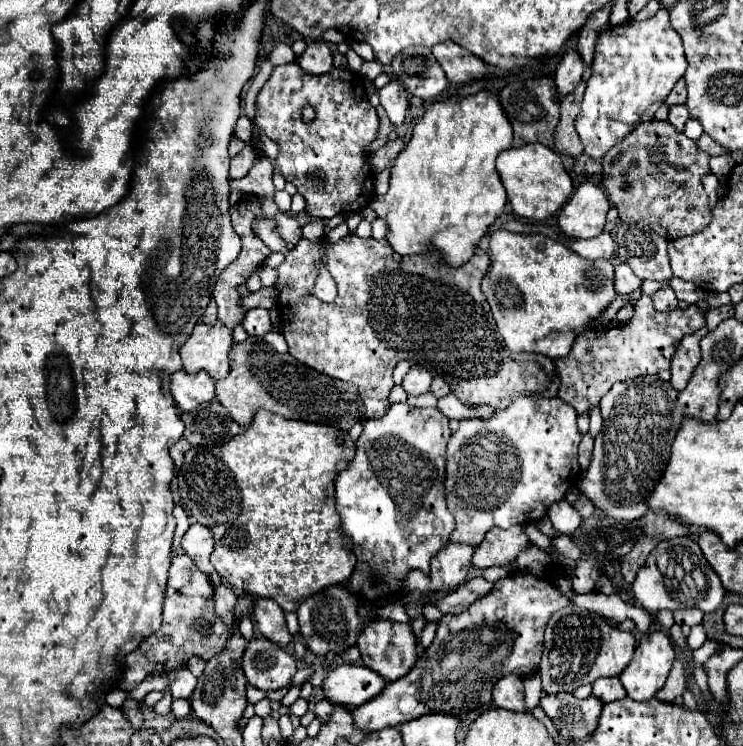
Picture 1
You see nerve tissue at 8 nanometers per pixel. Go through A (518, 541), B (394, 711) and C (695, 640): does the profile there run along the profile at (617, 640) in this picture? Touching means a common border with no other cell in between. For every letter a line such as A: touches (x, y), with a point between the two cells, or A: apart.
A: apart
B: touches (544, 634)
C: apart

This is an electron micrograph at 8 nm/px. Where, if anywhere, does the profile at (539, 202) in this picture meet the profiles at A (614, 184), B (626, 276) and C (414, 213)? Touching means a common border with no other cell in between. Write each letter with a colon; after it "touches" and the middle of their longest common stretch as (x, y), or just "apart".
A: apart
B: apart
C: touches (499, 175)

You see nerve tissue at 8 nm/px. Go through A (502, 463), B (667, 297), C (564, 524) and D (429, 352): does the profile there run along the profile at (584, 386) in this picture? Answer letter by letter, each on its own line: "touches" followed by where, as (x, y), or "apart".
A: touches (567, 404)
B: touches (660, 310)
C: apart
D: touches (557, 376)

